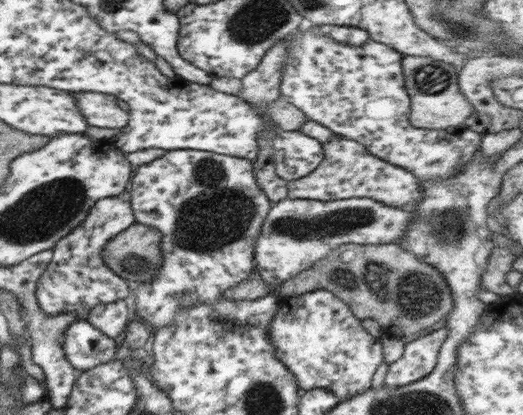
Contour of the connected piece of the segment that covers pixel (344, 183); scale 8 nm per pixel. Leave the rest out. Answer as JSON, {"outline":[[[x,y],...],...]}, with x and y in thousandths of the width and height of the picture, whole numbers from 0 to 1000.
{"outline":[[[639,325],[623,342],[614,345],[614,359],[618,361],[618,383],[593,419],[566,434],[549,436],[545,477],[614,482],[616,487],[706,477],[738,496],[763,504],[780,504],[784,496],[792,496],[805,477],[799,431],[786,414],[727,386],[704,369],[679,337]]]}

